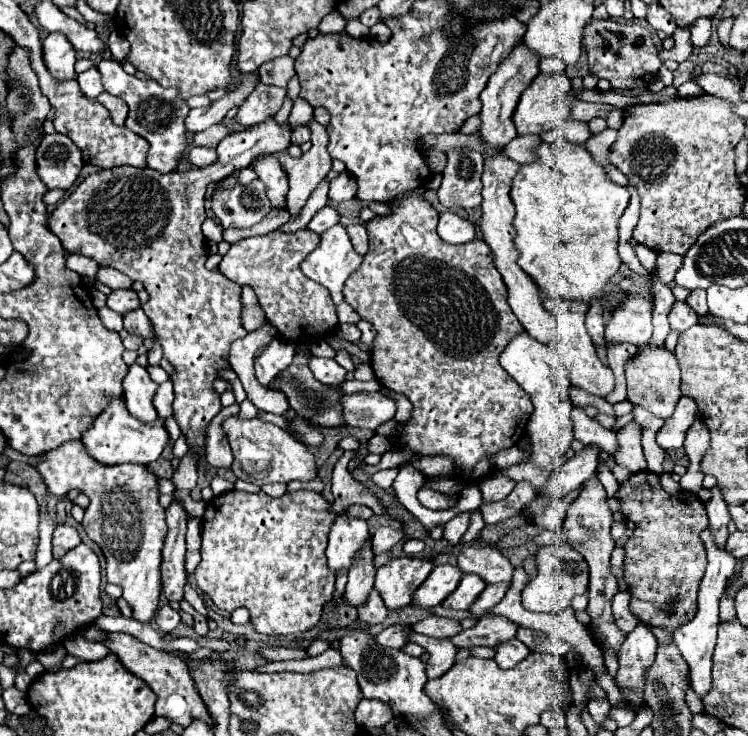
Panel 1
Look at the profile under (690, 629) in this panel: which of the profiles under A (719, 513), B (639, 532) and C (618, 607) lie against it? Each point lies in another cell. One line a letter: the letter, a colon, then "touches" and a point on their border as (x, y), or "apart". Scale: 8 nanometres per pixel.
A: touches (715, 537)
B: touches (700, 581)
C: apart

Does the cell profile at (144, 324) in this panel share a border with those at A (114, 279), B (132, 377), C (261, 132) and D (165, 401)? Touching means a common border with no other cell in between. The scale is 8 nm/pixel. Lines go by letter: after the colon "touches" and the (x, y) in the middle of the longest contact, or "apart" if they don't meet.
A: apart
B: apart
C: touches (150, 320)
D: apart

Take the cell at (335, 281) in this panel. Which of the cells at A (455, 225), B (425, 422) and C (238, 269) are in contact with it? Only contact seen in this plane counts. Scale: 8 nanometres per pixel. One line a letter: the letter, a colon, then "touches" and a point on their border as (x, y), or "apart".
A: apart
B: touches (343, 288)
C: touches (318, 281)

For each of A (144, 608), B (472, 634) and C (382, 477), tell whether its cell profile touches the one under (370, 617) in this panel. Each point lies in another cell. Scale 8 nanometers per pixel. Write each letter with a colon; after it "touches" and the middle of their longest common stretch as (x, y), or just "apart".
A: apart
B: apart
C: apart

